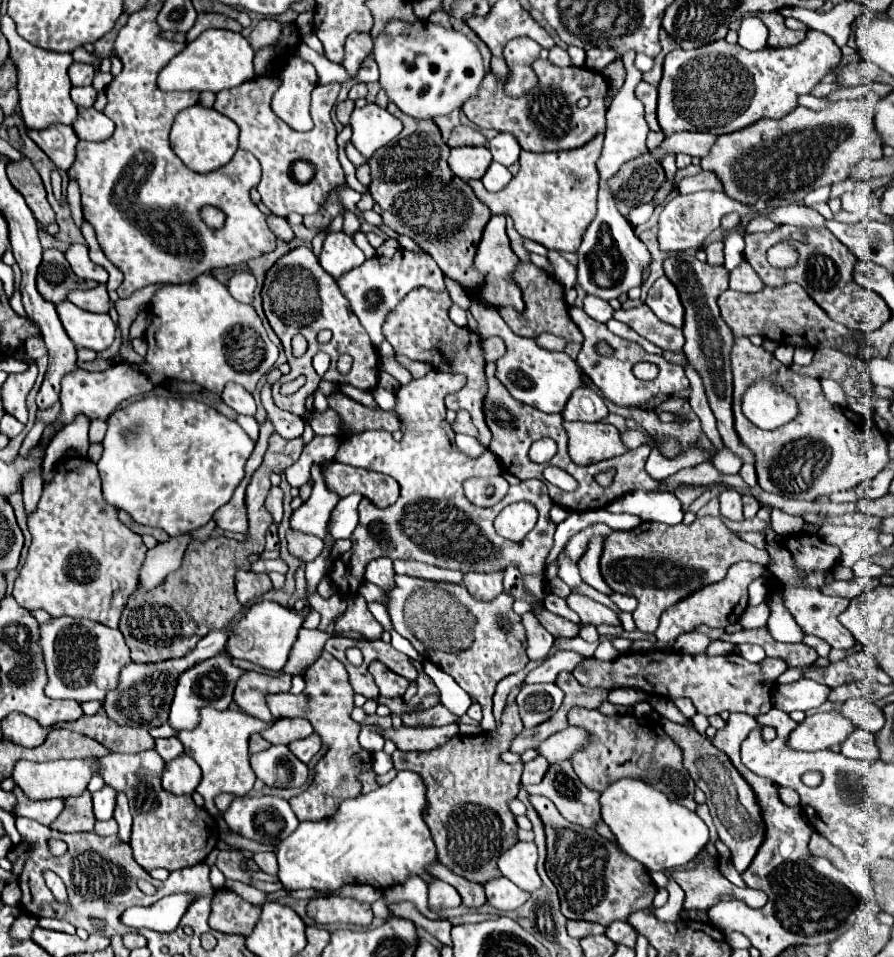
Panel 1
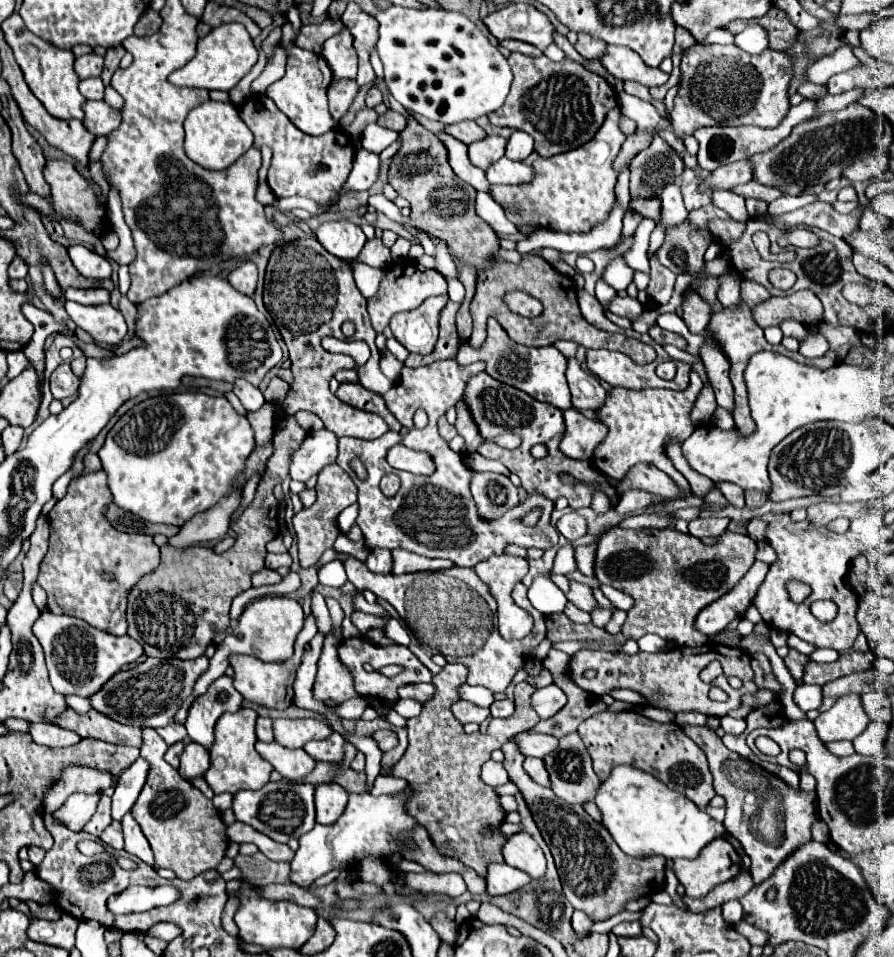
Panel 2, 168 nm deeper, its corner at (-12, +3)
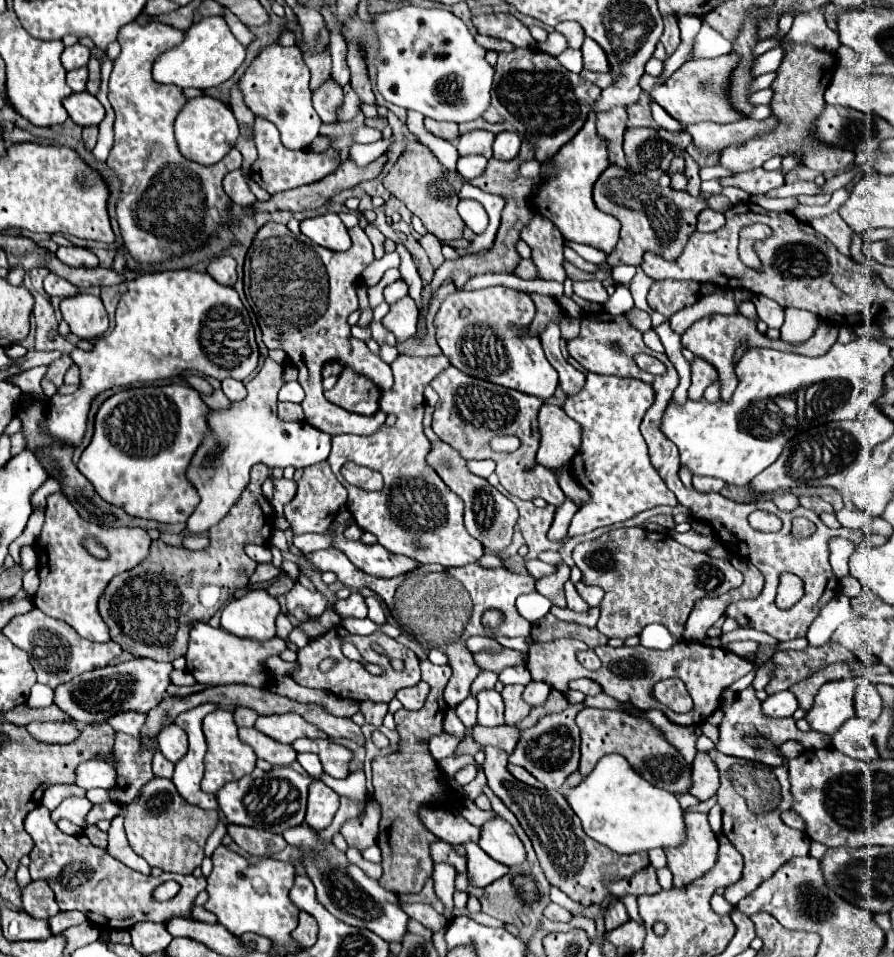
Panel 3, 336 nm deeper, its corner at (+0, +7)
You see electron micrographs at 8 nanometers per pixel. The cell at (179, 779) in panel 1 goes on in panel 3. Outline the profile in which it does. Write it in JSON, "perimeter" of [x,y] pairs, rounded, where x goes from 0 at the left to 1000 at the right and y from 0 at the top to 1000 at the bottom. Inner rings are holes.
{"perimeter":[[[190,758],[179,764],[177,783],[183,787],[183,791],[188,795],[197,797],[210,785],[210,768],[204,762],[199,762],[197,758]]]}

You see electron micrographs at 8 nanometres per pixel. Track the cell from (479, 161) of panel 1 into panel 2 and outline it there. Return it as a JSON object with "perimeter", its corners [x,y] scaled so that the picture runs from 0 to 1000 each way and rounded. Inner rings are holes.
{"perimeter":[[[541,143],[539,147],[523,152],[526,168],[528,168],[528,172],[544,177],[564,162],[564,154],[566,154],[564,143]]]}

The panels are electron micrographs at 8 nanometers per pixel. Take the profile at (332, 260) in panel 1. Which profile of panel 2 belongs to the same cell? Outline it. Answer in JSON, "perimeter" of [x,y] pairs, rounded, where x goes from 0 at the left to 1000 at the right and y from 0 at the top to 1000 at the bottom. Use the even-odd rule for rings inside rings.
{"perimeter":[[[376,231],[376,233],[360,233],[353,239],[353,250],[371,266],[385,273],[394,273],[407,258],[409,246],[400,235],[391,231]]]}

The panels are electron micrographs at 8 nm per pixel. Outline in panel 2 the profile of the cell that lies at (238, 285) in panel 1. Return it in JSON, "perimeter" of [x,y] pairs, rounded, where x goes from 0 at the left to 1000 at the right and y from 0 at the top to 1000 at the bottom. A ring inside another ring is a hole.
{"perimeter":[[[280,273],[271,275],[268,279],[264,279],[264,281],[255,287],[257,298],[260,298],[264,304],[268,304],[268,306],[273,306],[273,308],[277,308],[277,310],[284,308],[286,292],[289,292],[289,283],[286,283],[286,277],[280,275]]]}

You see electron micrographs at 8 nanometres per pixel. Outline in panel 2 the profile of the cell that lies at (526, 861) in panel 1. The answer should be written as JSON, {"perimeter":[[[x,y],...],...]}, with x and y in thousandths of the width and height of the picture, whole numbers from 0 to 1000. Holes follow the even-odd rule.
{"perimeter":[[[579,868],[568,875],[562,883],[562,896],[568,904],[588,910],[595,918],[604,918],[611,912],[609,891],[588,868]]]}

